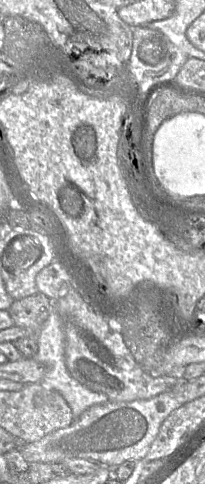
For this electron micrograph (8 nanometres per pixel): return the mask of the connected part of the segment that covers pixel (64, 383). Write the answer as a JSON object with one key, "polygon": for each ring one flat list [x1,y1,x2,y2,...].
{"polygon":[[53,306,52,311,40,330,36,331,35,339,38,344,38,352,33,356,33,359,40,363,45,370,40,384,47,389,53,389,59,392,63,396,71,408,74,419,78,418,91,406,103,404,108,401,108,397,105,394,86,388,67,371,65,365,65,335,63,332,63,324,60,315,54,310]]}

